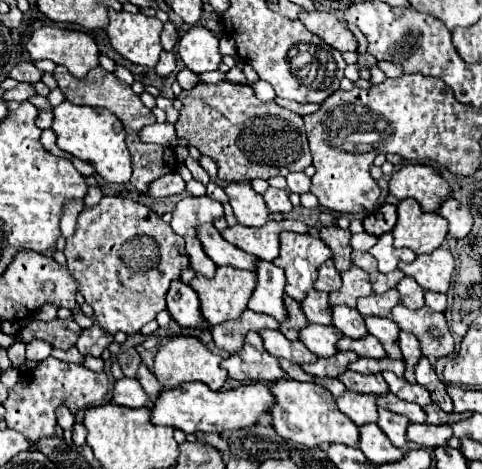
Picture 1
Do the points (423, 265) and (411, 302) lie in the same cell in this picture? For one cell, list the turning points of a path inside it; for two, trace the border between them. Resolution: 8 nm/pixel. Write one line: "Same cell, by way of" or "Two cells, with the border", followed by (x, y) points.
Two cells, with the border (406, 276), (414, 278), (414, 280), (416, 280), (416, 282), (418, 282), (418, 284), (422, 286), (422, 288), (424, 288), (425, 291)

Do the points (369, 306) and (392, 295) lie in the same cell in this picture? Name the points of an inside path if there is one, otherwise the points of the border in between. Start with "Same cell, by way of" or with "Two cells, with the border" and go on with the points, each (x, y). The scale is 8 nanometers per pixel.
Same cell, by way of (375, 308)

